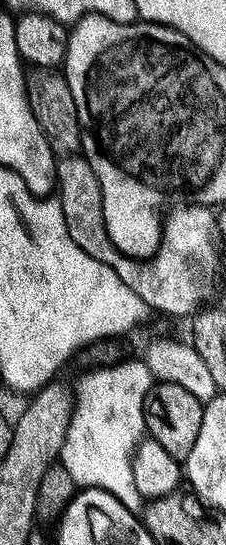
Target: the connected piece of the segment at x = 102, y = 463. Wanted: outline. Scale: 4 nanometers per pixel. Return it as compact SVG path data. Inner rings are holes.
M144 359L129 360L126 364L113 364L110 368L101 368L90 376L82 378L74 387L74 409L69 423L67 438L59 462L71 475L74 487L105 489L127 509L140 511L143 498L134 482L133 455L141 443L145 431L145 402L155 381L145 365Z

